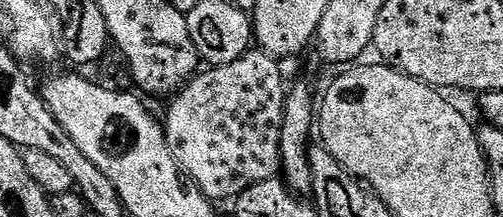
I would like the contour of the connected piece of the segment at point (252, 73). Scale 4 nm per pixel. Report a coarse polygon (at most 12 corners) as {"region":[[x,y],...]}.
{"region":[[260,50],[168,101],[171,158],[209,200],[272,180],[287,83]]}

